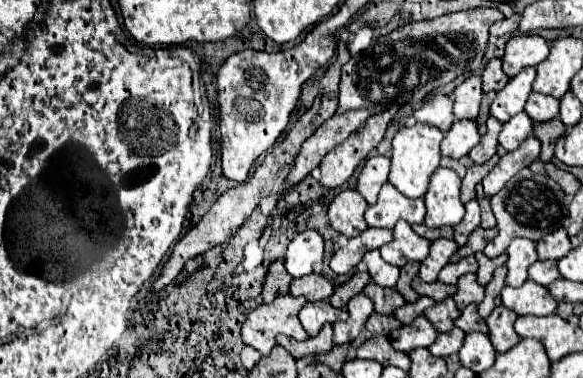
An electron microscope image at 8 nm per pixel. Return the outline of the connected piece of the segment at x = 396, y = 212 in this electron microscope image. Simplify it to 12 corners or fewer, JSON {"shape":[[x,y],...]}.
{"shape":[[385,182],[365,220],[393,228],[397,220],[425,222],[423,198],[407,198]]}

